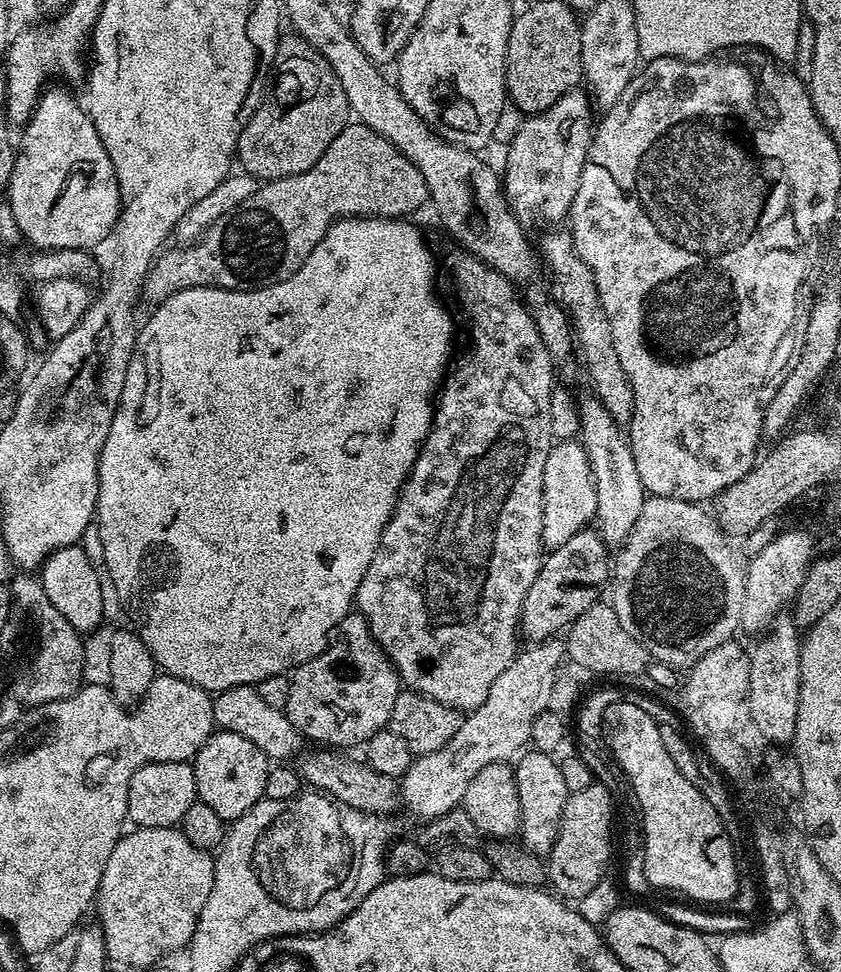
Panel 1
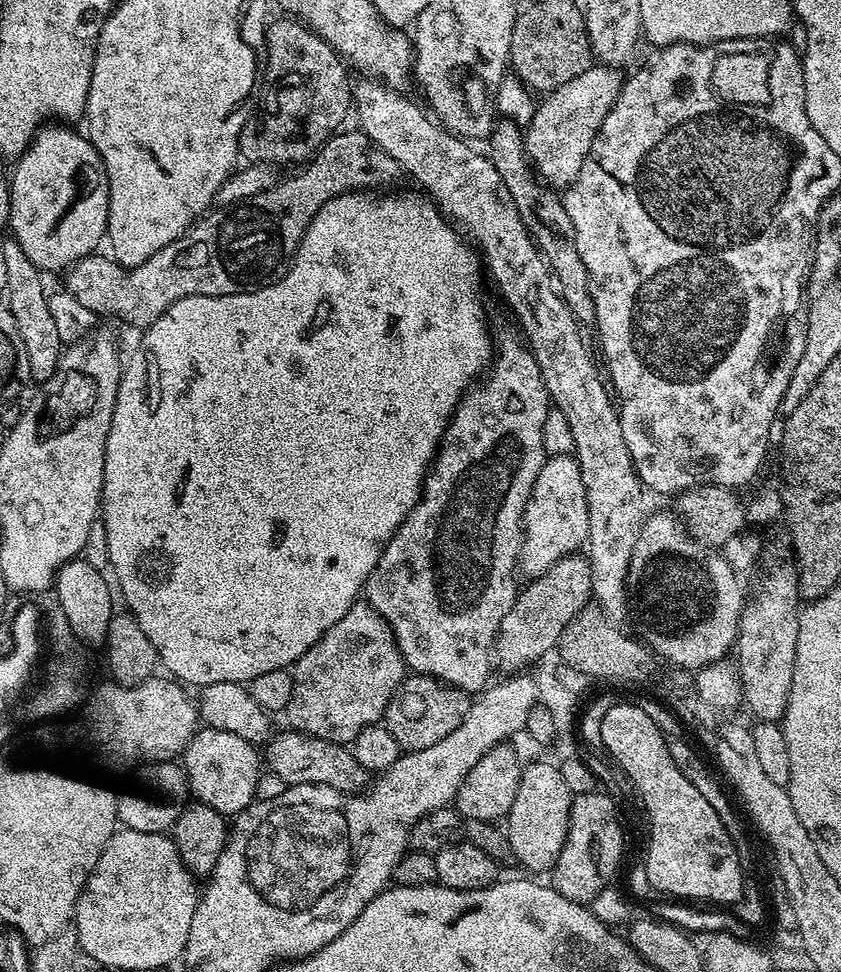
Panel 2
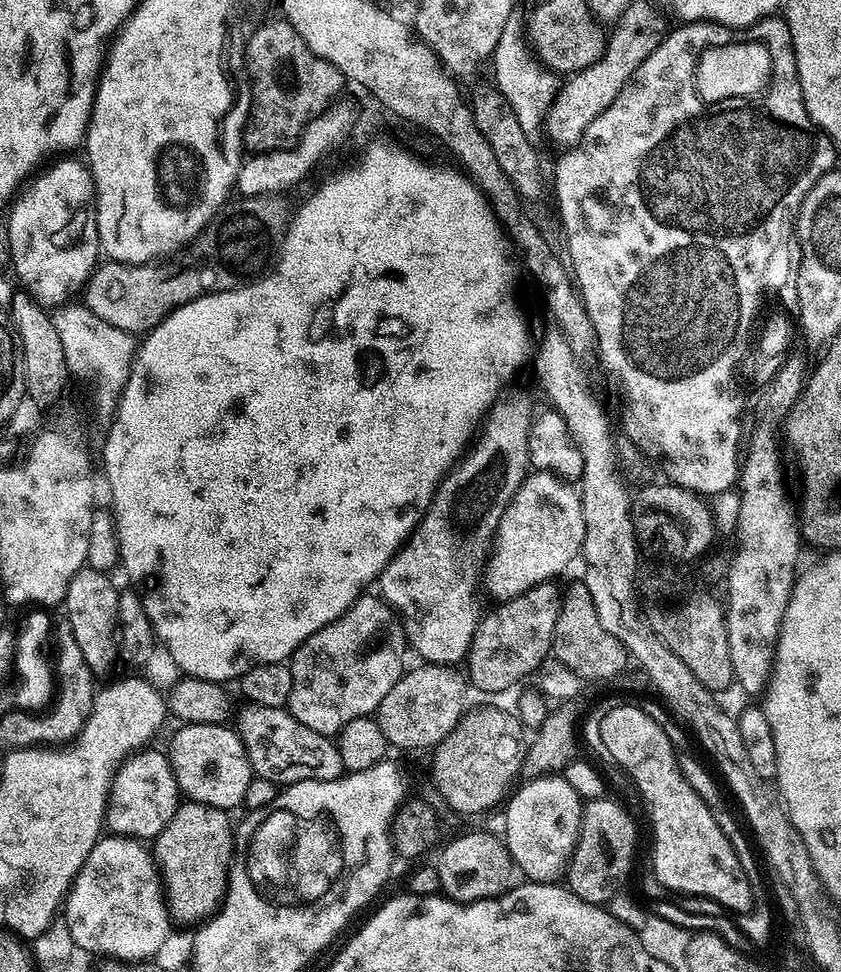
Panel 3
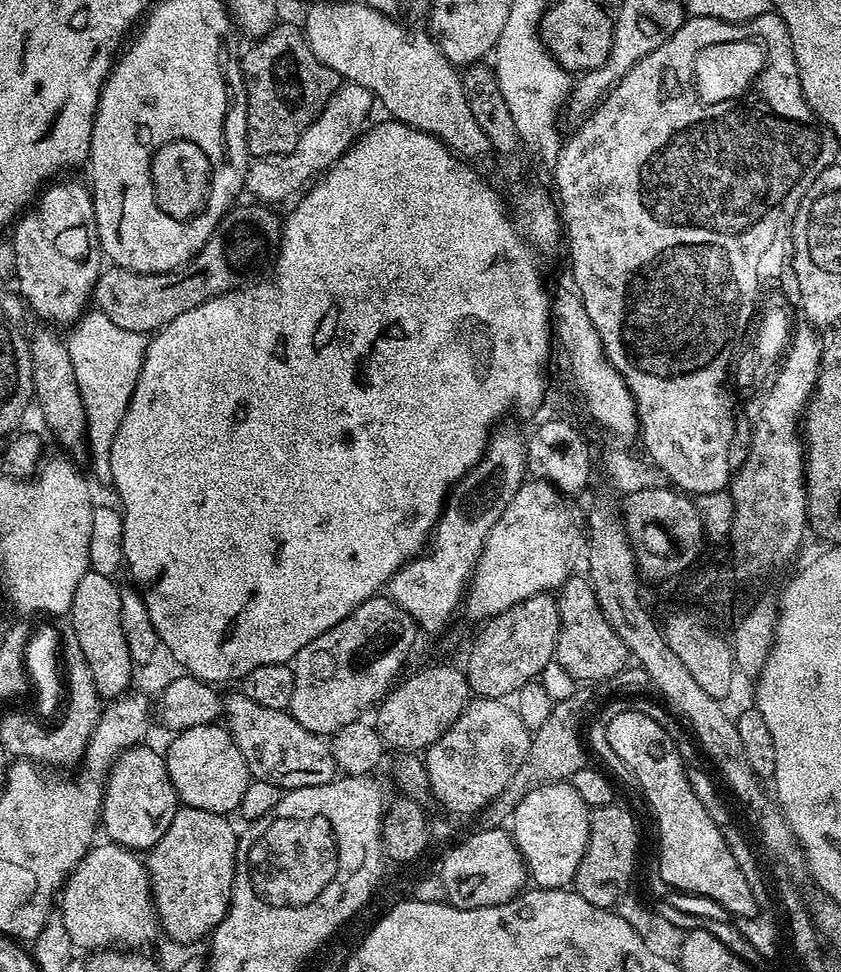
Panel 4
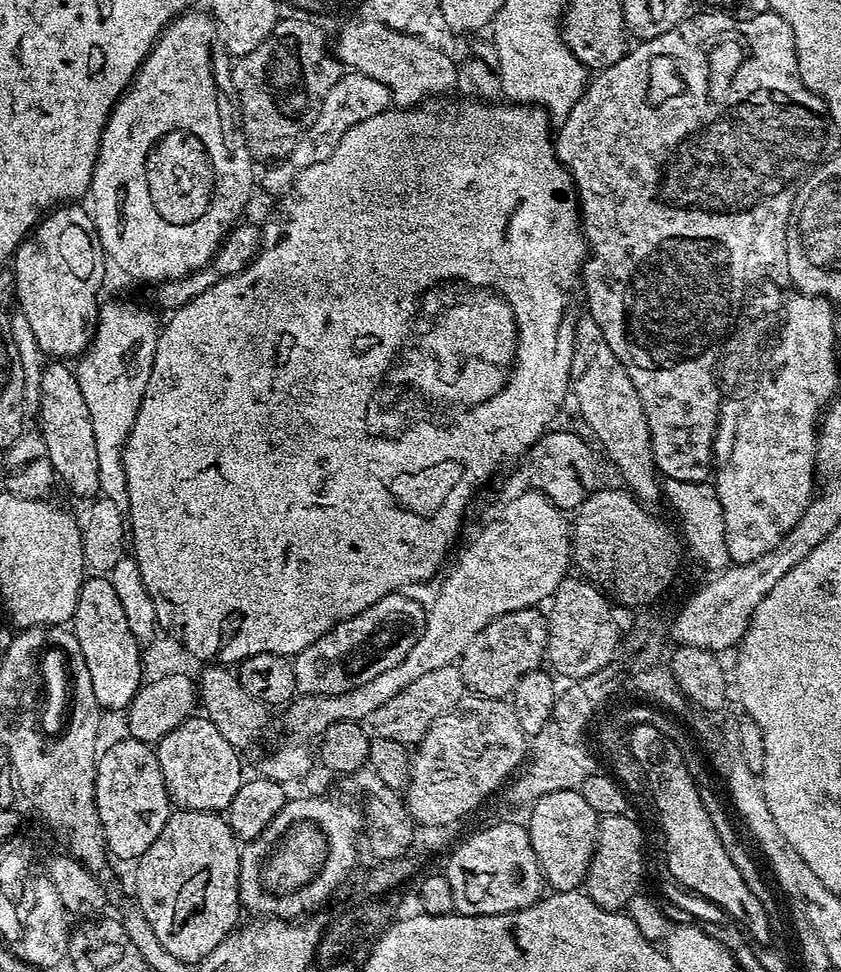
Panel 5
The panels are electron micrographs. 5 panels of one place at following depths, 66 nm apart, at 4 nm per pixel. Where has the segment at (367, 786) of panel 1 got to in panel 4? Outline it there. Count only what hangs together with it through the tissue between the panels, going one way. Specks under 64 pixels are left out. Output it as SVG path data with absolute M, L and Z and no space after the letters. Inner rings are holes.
M240 690L225 695L223 701L223 723L238 750L242 750L252 780L274 782L281 790L291 790L331 784L337 779L338 769L331 743L316 732L306 730L306 726L292 717L291 711L259 705Z

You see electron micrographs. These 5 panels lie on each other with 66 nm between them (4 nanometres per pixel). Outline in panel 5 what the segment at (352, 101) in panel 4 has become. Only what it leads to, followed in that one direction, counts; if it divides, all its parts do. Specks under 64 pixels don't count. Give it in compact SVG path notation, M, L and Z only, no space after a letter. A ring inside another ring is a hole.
M345 71L338 78L338 82L334 82L330 94L326 94L322 110L318 110L318 118L314 118L314 122L310 122L308 129L296 139L291 154L265 167L268 169L265 170L261 180L259 177L259 187L261 184L273 198L283 196L291 188L296 175L306 170L306 166L314 166L314 162L326 162L326 158L334 154L334 146L342 142L342 134L346 134L350 126L358 126L358 122L366 122L366 118L374 118L374 114L387 112L391 104L392 95L383 82L376 82L374 78L361 72Z

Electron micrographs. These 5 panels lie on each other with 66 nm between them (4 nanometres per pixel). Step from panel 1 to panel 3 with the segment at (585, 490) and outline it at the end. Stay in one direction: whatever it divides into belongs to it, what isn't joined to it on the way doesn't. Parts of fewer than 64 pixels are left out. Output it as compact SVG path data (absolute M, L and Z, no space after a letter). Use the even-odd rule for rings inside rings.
M529 471L522 486L514 494L506 514L496 531L496 542L493 555L486 569L486 584L492 587L497 601L514 599L518 594L530 590L539 584L555 581L572 563L577 563L584 546L584 519L582 518L582 502L580 493L572 488L567 479L555 472Z

